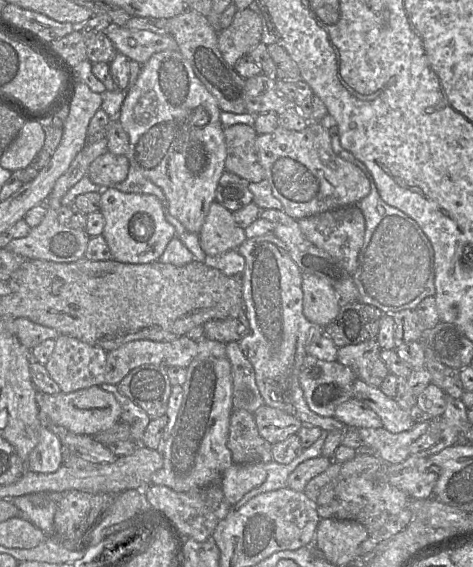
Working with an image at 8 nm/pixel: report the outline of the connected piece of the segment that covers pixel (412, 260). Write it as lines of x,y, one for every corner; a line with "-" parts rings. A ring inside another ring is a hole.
338,134
331,136
332,148
342,159
355,164
366,175
370,182
370,192
356,206
361,210
365,219
364,243
359,252
357,269
352,275
359,292
359,302
372,305
384,314
394,314
402,310
414,310
426,297
435,296
435,259
428,240
414,219
385,203
379,195
372,174
363,162
343,148

